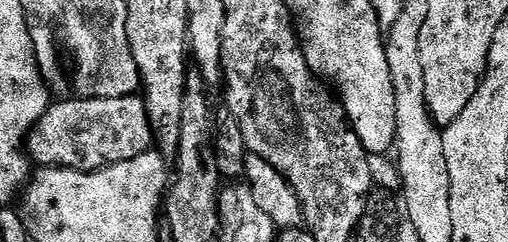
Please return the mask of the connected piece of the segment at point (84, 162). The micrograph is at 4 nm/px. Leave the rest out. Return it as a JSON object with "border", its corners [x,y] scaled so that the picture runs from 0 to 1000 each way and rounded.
{"border":[[[244,388],[232,405],[142,401],[130,421],[106,417],[98,430],[89,475],[57,541],[53,649],[59,674],[75,690],[122,686],[134,702],[199,702],[228,669],[266,661],[266,645],[287,636],[303,599],[283,401],[270,388]]]}

